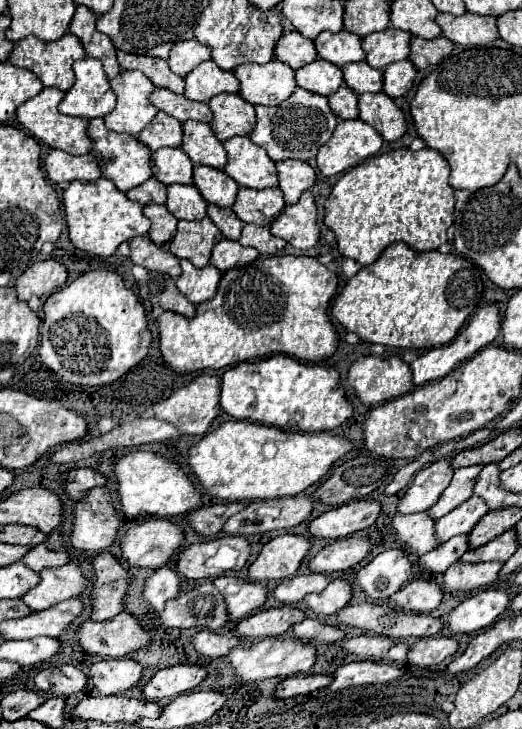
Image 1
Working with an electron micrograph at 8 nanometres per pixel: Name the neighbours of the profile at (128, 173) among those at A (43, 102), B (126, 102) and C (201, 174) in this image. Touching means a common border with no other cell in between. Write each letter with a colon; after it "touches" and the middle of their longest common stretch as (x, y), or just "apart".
A: touches (90, 137)
B: touches (117, 131)
C: apart

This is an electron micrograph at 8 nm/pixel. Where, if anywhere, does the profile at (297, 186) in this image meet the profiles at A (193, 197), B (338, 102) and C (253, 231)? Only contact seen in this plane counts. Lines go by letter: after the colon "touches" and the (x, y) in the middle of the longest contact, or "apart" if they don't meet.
A: apart
B: apart
C: apart

